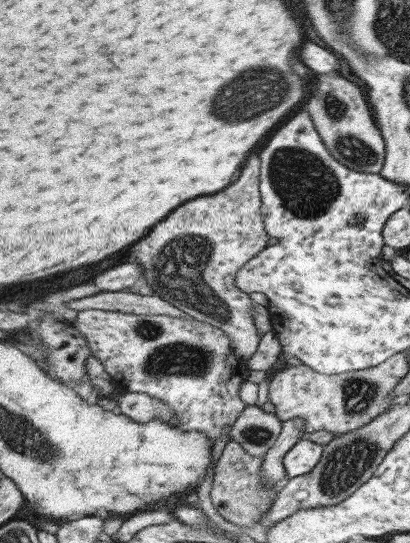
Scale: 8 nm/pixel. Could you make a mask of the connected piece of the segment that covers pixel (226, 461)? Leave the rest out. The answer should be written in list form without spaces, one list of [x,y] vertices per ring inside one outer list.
[[[231,439],[224,446],[217,459],[210,483],[210,503],[224,520],[241,527],[252,527],[264,520],[266,511],[276,495],[275,487],[264,487],[258,472],[264,457],[250,457],[242,447]]]

